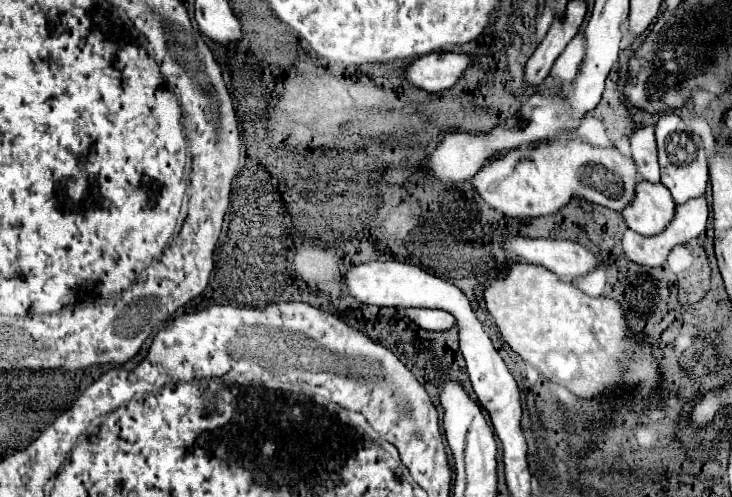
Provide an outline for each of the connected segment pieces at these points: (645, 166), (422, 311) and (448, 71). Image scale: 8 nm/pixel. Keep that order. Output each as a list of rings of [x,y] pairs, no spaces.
[[[646,126],[636,130],[630,136],[632,146],[632,158],[638,166],[638,172],[648,182],[660,182],[660,166],[656,156],[656,138],[654,138],[654,126]]]
[[[408,308],[406,310],[408,318],[424,328],[424,330],[436,330],[436,332],[444,332],[450,330],[454,326],[454,316],[444,312],[444,310],[428,310],[428,308]]]
[[[428,54],[412,60],[404,68],[404,80],[426,92],[440,92],[458,82],[470,58],[462,54]]]

